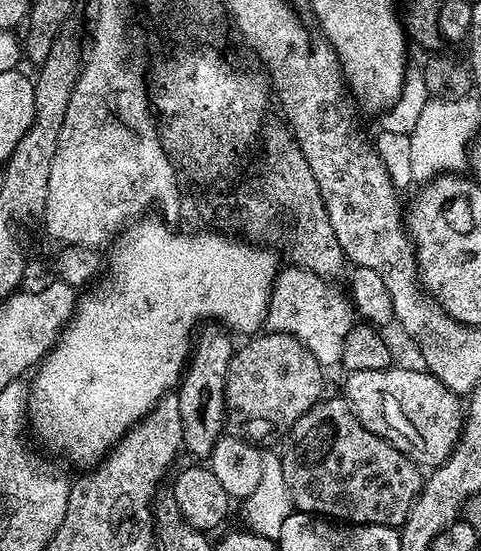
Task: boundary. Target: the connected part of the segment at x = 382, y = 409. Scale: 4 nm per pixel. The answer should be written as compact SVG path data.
M391 367L346 373L346 382L340 385L340 389L365 429L384 438L415 465L437 467L443 465L458 446L464 424L464 405L458 402L461 401L459 394L444 387L440 379L418 369Z

